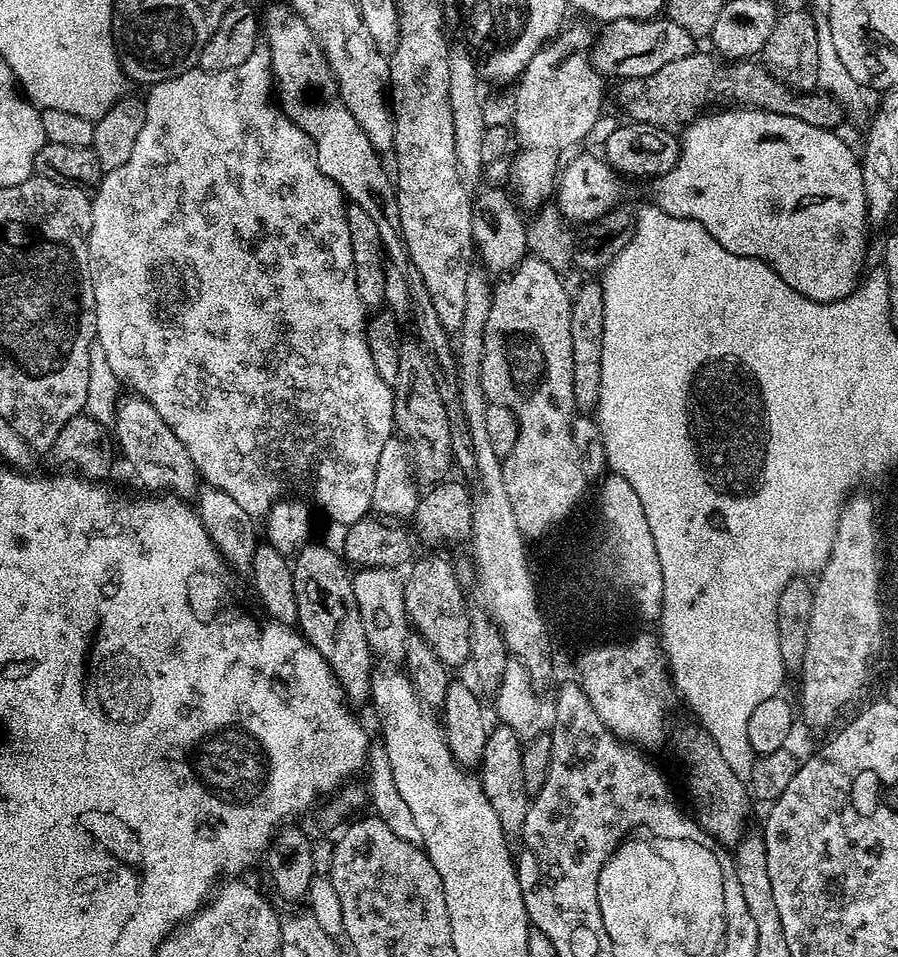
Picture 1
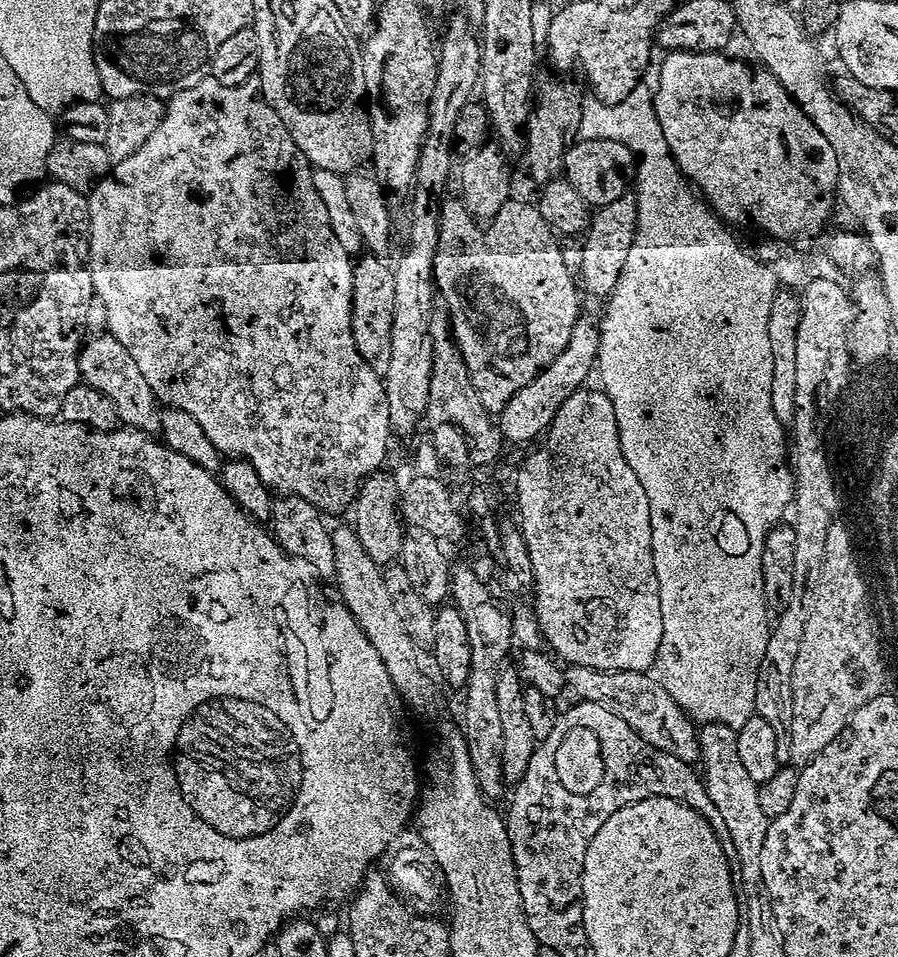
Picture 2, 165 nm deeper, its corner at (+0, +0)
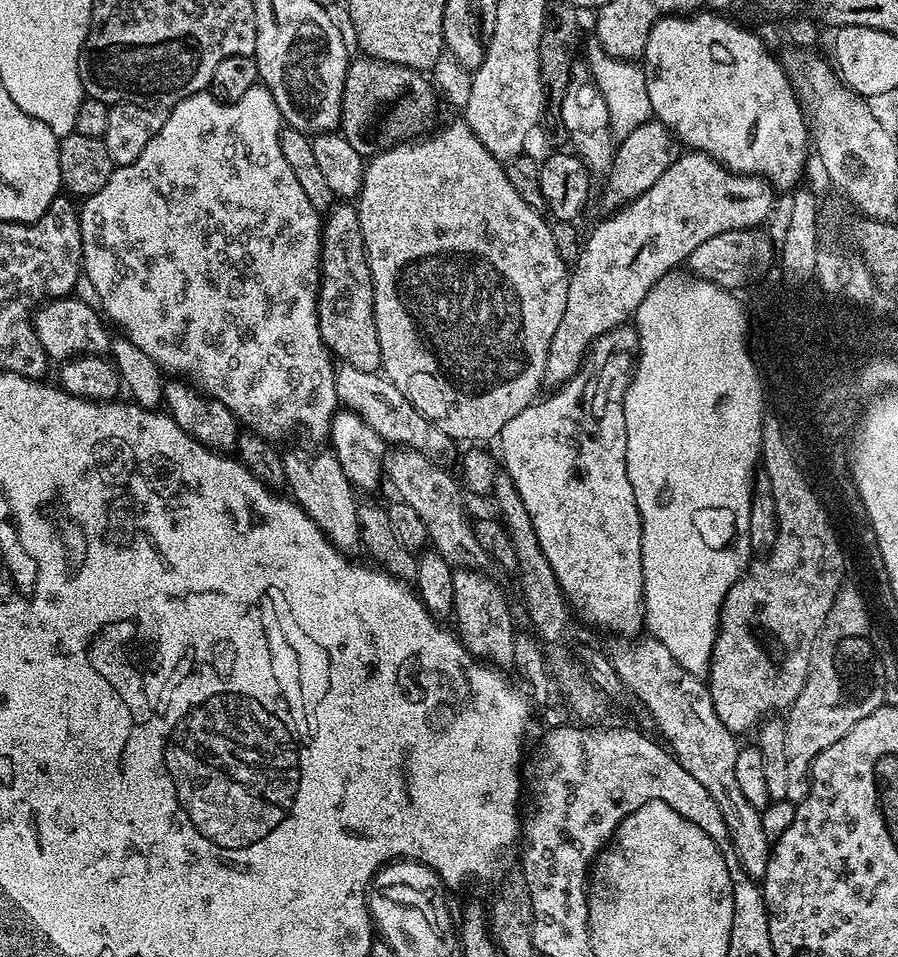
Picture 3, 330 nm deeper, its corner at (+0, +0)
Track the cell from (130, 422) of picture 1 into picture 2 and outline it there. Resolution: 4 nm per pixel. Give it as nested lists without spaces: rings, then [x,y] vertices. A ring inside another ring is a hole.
[[[109,332],[96,334],[88,339],[81,345],[79,354],[79,372],[83,383],[107,394],[114,402],[117,421],[121,425],[137,427],[149,434],[157,433],[160,428],[160,406],[150,390],[150,384],[143,377],[138,362],[134,361],[126,346]]]

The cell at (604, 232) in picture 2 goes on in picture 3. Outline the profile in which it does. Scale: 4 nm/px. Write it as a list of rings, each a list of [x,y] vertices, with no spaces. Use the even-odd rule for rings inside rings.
[[[649,120],[626,134],[617,145],[602,192],[603,211],[613,212],[640,197],[658,182],[666,169],[682,154],[682,148],[671,129],[657,120]]]

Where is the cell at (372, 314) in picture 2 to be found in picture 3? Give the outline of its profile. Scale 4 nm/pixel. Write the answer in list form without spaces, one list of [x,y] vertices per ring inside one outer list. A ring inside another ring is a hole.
[[[333,203],[323,217],[320,234],[320,299],[316,302],[316,309],[320,336],[324,339],[329,353],[337,361],[354,366],[354,370],[381,371],[378,330],[374,326],[374,286],[370,266],[366,262],[364,235],[360,229],[355,203]]]

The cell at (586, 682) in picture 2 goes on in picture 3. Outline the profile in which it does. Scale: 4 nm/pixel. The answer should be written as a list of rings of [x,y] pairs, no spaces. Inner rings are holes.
[[[400,446],[400,447],[397,447],[396,449],[393,449],[391,452],[385,457],[386,480],[387,482],[389,480],[389,482],[392,483],[394,487],[396,487],[396,492],[398,495],[400,495],[397,497],[399,497],[399,499],[403,501],[403,503],[409,504],[410,506],[414,506],[414,510],[418,510],[418,514],[422,518],[422,522],[426,522],[426,530],[428,531],[428,538],[429,538],[429,541],[431,541],[431,543],[434,545],[435,550],[437,550],[437,552],[440,552],[442,558],[444,558],[446,562],[452,566],[453,569],[457,569],[457,568],[483,569],[485,567],[484,563],[488,564],[490,559],[488,557],[486,550],[483,549],[482,546],[478,544],[478,540],[477,538],[475,538],[475,534],[473,532],[473,525],[469,522],[467,524],[468,516],[466,513],[464,513],[465,493],[462,491],[461,485],[458,483],[458,480],[457,480],[458,485],[456,485],[455,478],[452,477],[451,474],[448,473],[446,469],[439,468],[439,466],[436,465],[439,463],[437,463],[435,459],[432,459],[431,457],[428,457],[428,456],[424,456],[421,454],[421,452],[414,451],[412,448],[406,448],[406,447]]]

